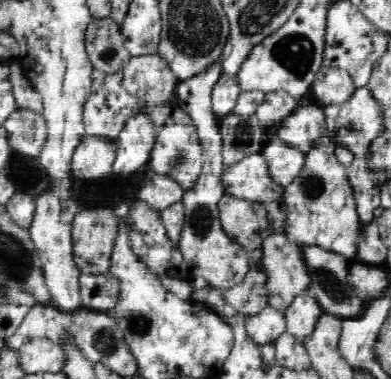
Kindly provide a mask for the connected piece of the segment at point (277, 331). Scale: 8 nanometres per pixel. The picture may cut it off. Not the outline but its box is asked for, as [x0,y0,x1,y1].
[245,307,286,351]

